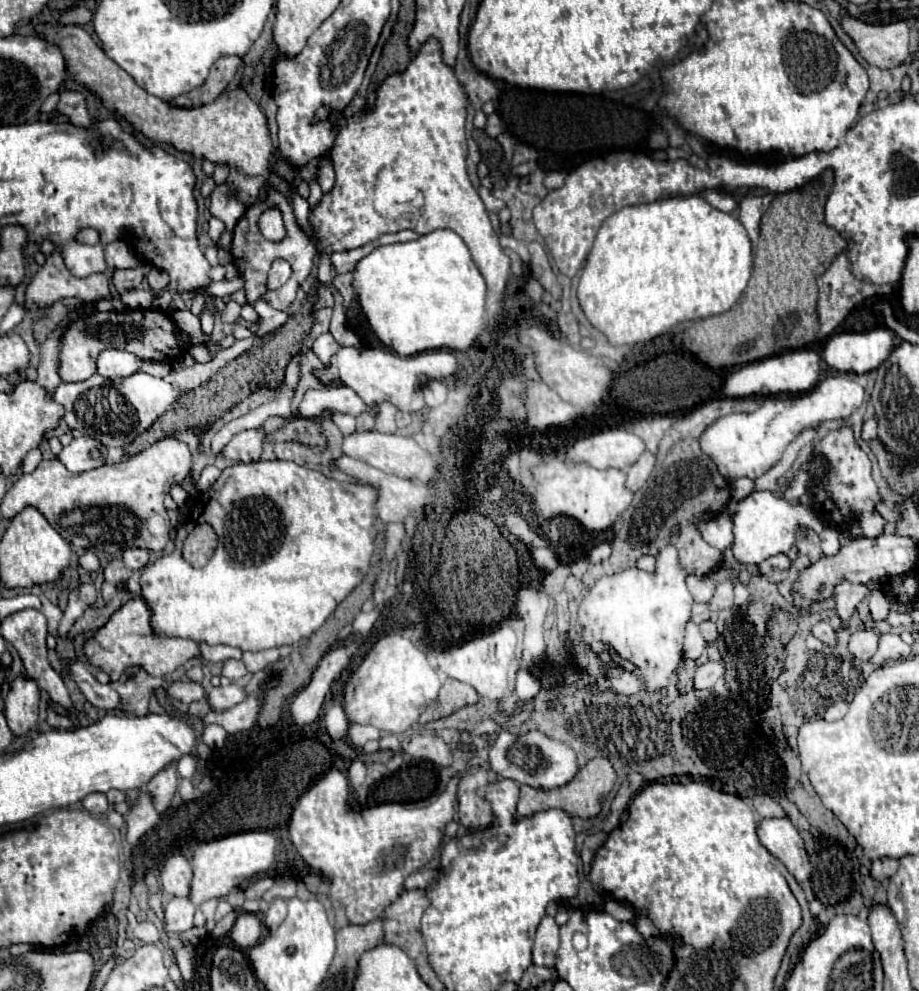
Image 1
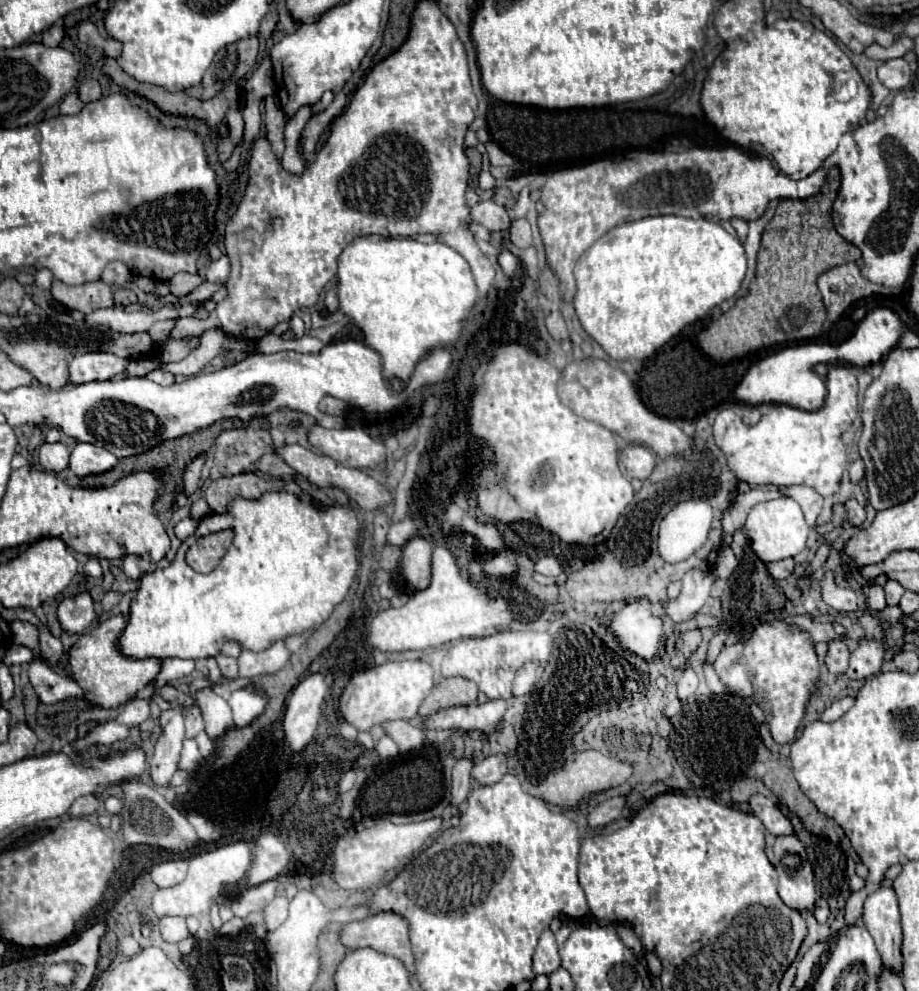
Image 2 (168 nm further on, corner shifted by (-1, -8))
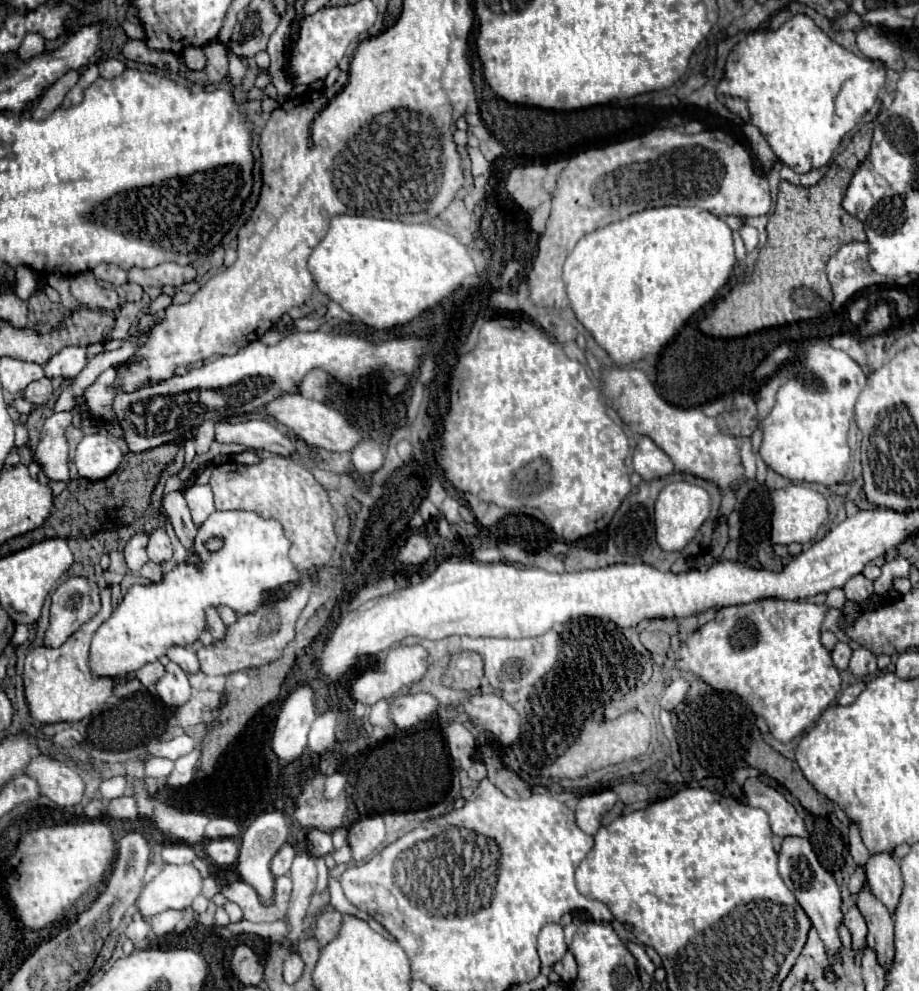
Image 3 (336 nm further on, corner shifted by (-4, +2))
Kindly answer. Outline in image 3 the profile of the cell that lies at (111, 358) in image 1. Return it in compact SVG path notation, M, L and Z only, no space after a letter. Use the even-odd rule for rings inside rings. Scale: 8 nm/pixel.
M64 347L62 351L58 351L46 361L44 371L48 379L54 379L54 377L72 379L84 369L86 363L88 363L86 347Z

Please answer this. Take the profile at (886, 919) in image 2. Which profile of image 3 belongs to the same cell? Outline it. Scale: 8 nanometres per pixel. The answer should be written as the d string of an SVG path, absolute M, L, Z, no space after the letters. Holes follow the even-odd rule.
M876 853L870 855L864 867L870 891L890 909L890 913L894 913L902 893L902 873L898 861L892 853Z

